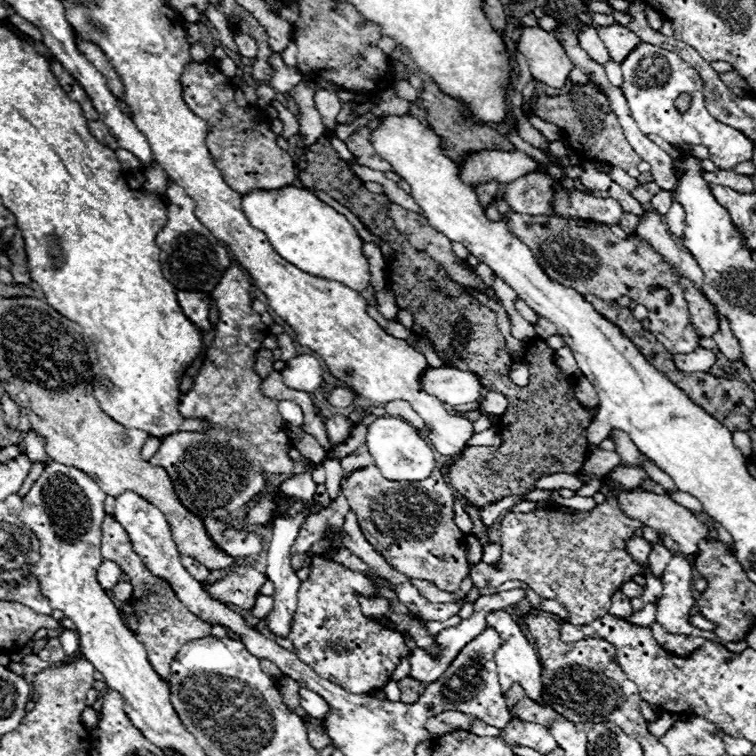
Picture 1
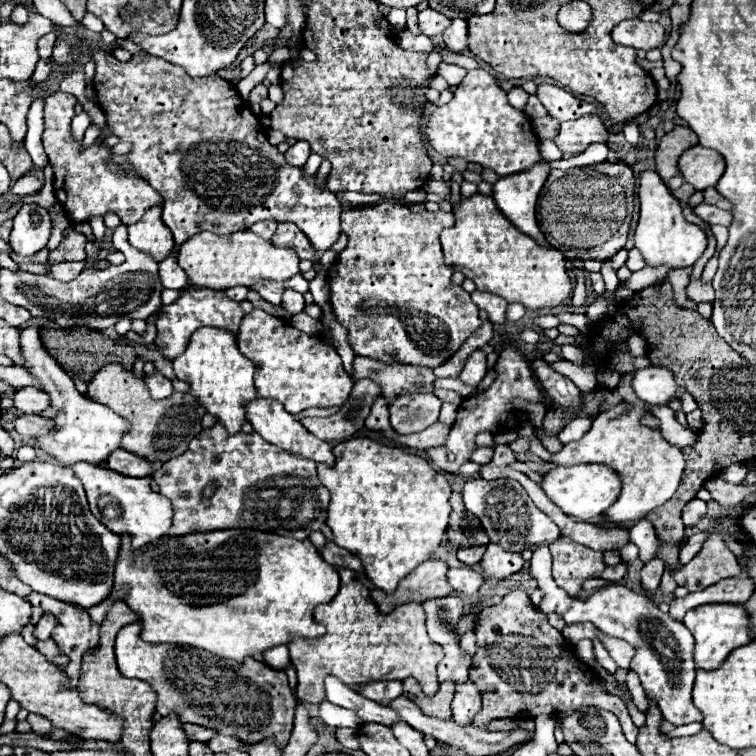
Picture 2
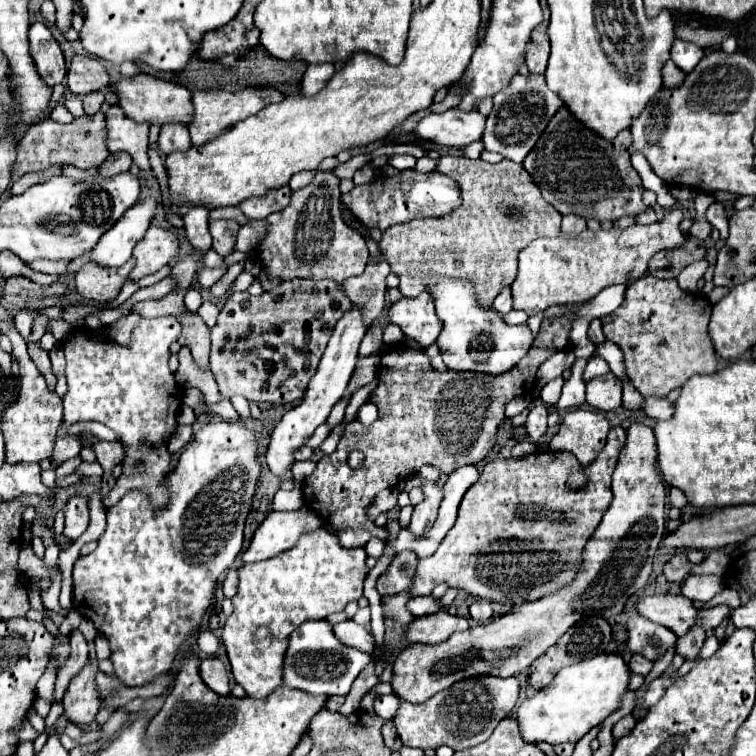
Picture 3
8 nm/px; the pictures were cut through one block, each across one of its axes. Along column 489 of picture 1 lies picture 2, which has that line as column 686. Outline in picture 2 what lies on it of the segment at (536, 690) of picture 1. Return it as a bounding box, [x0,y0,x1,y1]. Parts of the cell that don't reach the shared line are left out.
[684,604,752,670]

